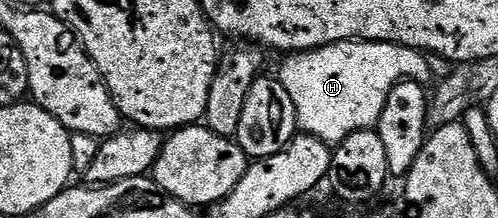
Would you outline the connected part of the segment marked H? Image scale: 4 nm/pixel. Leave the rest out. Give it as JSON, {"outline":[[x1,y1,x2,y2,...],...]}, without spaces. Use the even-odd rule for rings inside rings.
{"outline":[[335,42,333,46,322,46,318,50,292,52,285,58,288,59,281,64,278,77,282,88,290,92,290,100,294,100,297,127,303,133,329,144,346,140,346,136,359,130,373,129,382,116,386,96,398,83,407,80,428,84,432,78,429,59,421,51,393,42]]}

